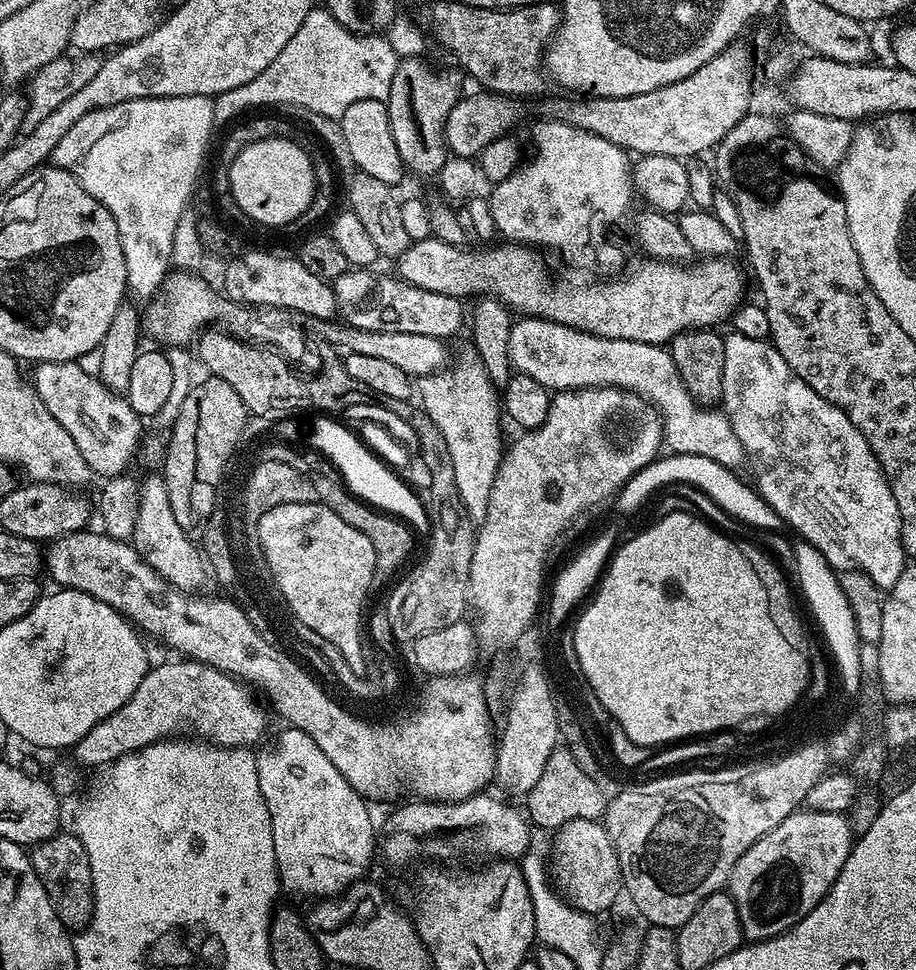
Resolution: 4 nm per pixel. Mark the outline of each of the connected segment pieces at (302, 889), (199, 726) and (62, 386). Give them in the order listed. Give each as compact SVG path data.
M291 726L285 729L273 744L265 743L256 758L258 786L270 810L280 887L296 896L335 898L367 873L372 851L377 851L378 836L372 833L369 805L338 774L334 762L318 750L310 734Z
M172 659L176 660L160 664L157 668L156 665L149 667L131 698L114 710L110 718L102 718L102 722L95 724L90 734L72 745L71 759L81 769L103 769L139 748L157 744L177 734L195 734L209 744L219 744L221 748L247 748L261 743L264 712L241 681L197 660Z
M78 362L37 363L30 372L30 383L38 398L46 402L46 410L58 418L58 426L74 438L74 446L82 450L82 458L101 477L118 476L129 471L128 463L137 459L142 439L141 417L128 405L123 395L106 387L99 376L86 374Z

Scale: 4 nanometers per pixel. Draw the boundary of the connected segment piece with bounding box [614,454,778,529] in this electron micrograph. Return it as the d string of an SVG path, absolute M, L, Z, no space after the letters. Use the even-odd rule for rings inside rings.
M675 454L665 455L663 458L657 458L651 464L647 464L642 470L638 470L625 482L614 497L614 505L620 512L636 512L659 488L667 489L674 484L693 484L698 486L726 514L730 514L733 521L744 524L752 524L753 529L771 528L775 529L778 524L776 511L760 497L759 492L747 479L739 480L737 473L733 469L722 466L710 458L698 458L697 456L677 456ZM748 483L748 484L747 484Z

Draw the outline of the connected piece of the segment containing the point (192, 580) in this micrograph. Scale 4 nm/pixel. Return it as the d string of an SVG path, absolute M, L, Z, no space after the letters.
M156 474L140 485L138 522L134 522L134 534L130 543L138 550L141 558L175 588L196 594L210 580L210 568L197 541L183 532L182 526L178 526L174 519L174 513L170 511L170 497L166 494L163 475Z

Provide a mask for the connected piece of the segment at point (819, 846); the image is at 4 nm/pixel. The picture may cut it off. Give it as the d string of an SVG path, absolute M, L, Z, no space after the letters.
M805 807L788 815L785 820L778 822L770 834L758 838L732 871L732 877L728 879L726 888L732 897L734 906L738 910L738 922L740 929L744 932L744 940L755 942L758 940L769 940L771 936L781 936L787 928L792 928L834 886L846 858L850 854L854 843L854 831L851 819L845 813L826 813Z

